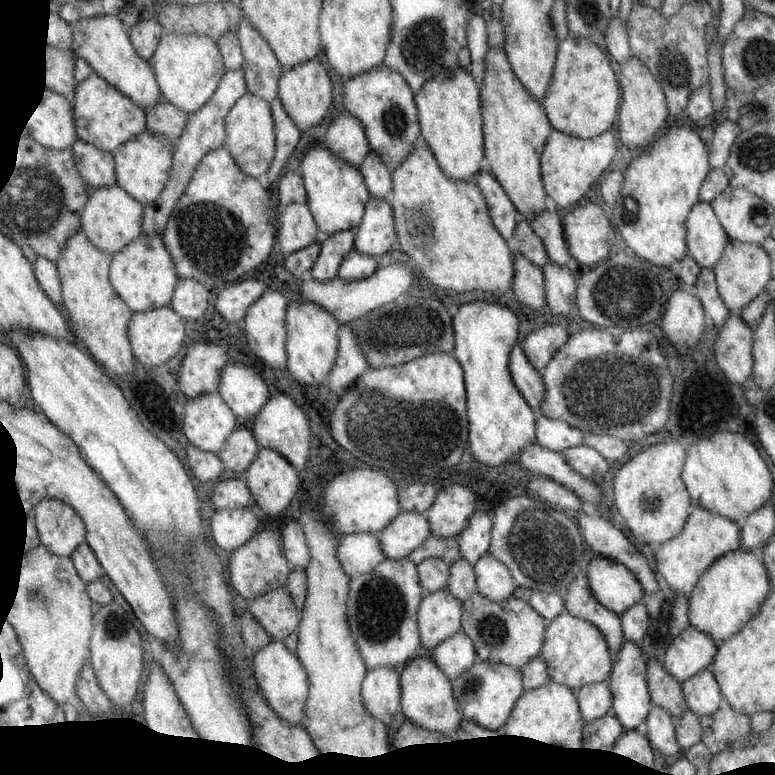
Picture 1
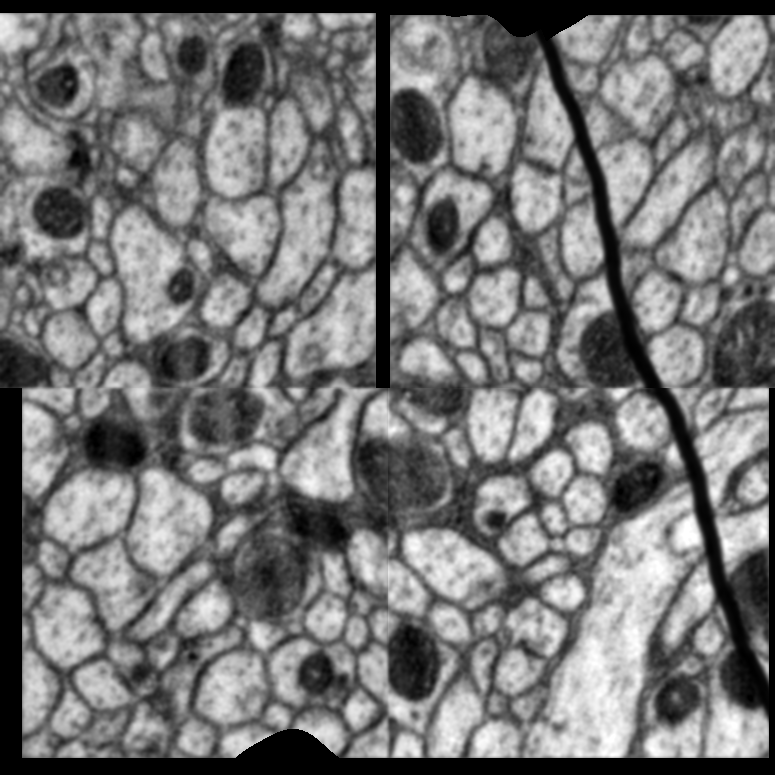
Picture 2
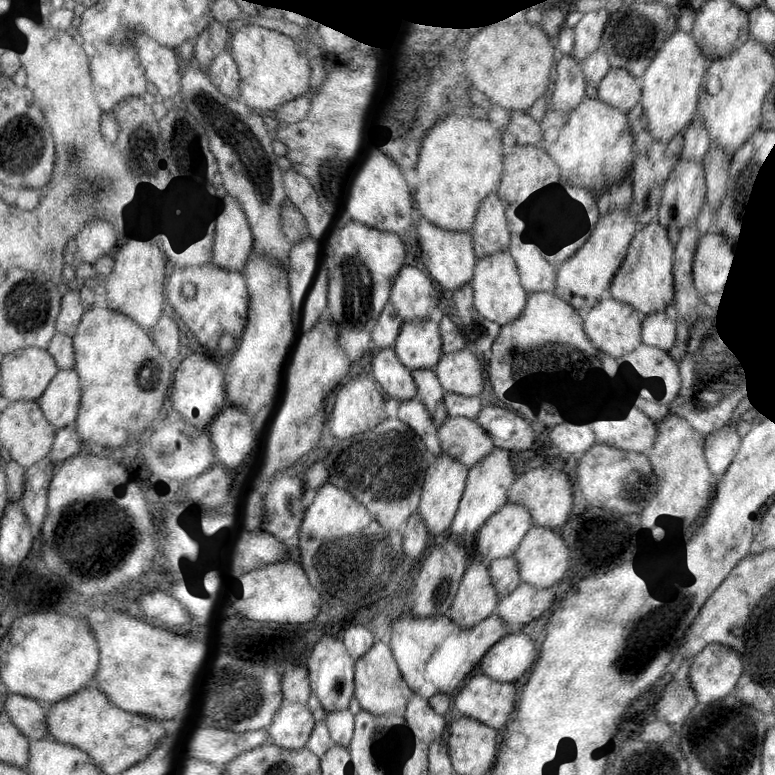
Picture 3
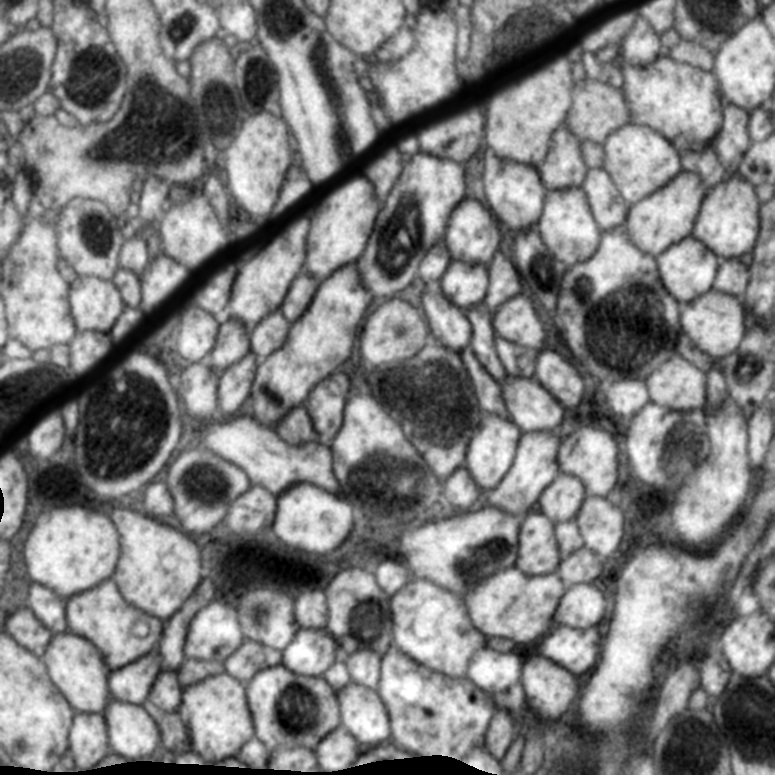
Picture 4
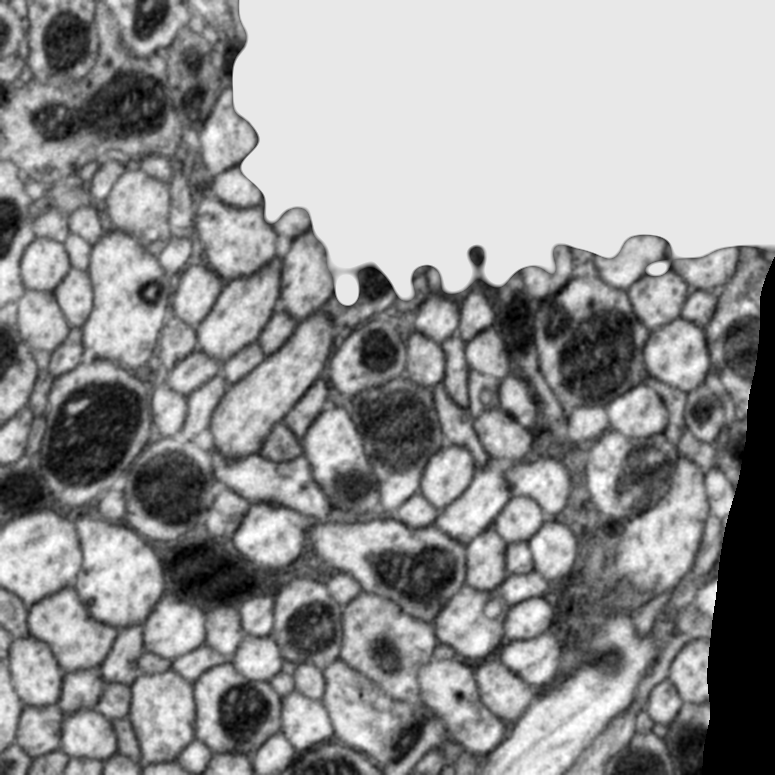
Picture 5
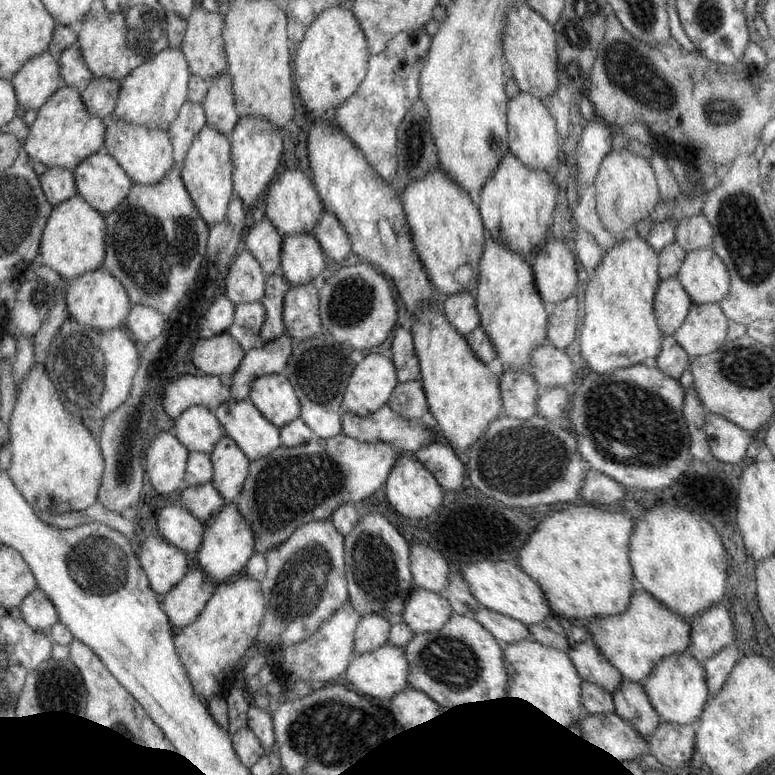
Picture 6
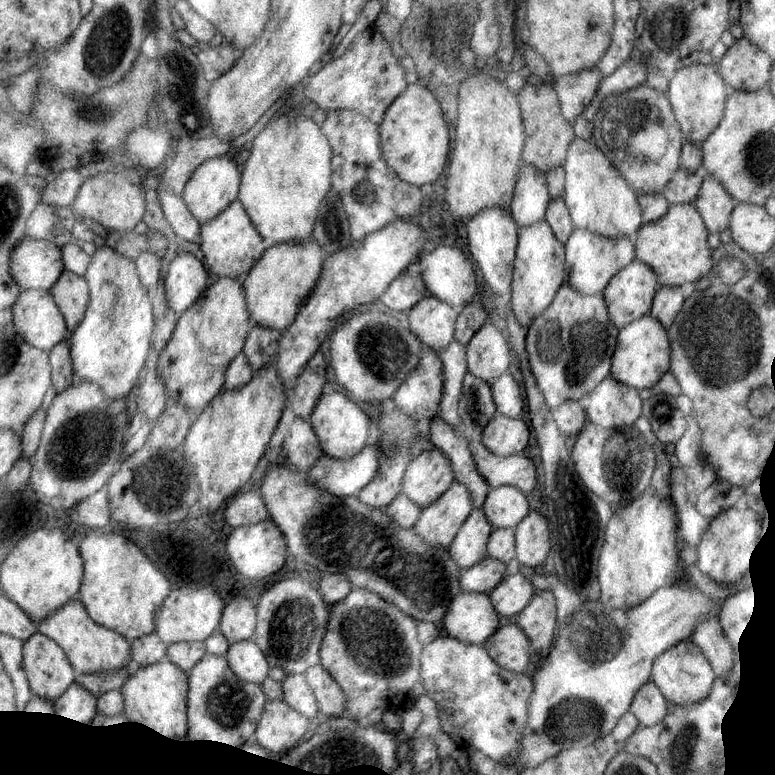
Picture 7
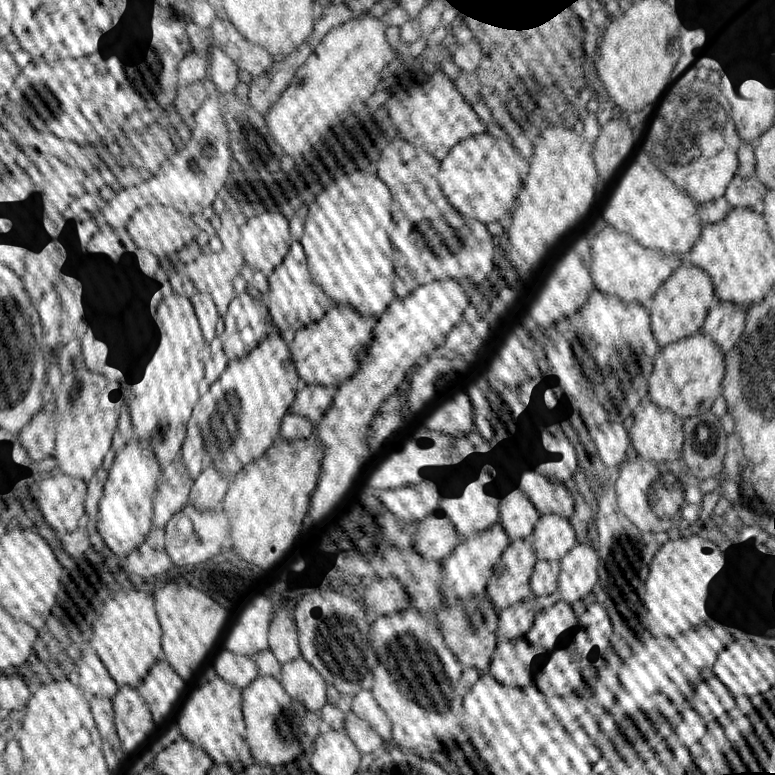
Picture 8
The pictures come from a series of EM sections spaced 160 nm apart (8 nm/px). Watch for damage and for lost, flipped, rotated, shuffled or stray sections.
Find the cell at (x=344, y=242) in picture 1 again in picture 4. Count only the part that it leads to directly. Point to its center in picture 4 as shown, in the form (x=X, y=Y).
(x=482, y=339)

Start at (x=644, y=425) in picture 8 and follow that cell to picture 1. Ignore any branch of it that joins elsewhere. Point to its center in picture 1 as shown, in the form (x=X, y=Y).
(x=144, y=274)

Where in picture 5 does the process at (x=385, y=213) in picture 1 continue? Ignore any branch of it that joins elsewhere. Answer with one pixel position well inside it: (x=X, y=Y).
(x=425, y=366)

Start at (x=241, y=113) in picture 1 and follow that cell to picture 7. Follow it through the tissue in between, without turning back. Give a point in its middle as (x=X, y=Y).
(x=538, y=273)

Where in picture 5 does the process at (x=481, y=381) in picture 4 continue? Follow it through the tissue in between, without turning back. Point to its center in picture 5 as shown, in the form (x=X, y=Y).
(x=457, y=426)

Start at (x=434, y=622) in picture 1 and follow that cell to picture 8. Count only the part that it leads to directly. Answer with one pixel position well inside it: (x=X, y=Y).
(x=335, y=757)

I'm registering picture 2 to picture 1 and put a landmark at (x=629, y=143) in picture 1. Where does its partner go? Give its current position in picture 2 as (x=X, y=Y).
(x=192, y=205)

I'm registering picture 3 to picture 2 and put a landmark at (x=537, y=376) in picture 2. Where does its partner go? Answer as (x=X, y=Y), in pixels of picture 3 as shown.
(x=471, y=399)

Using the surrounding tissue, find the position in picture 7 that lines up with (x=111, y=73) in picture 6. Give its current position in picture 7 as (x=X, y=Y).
(x=643, y=172)

